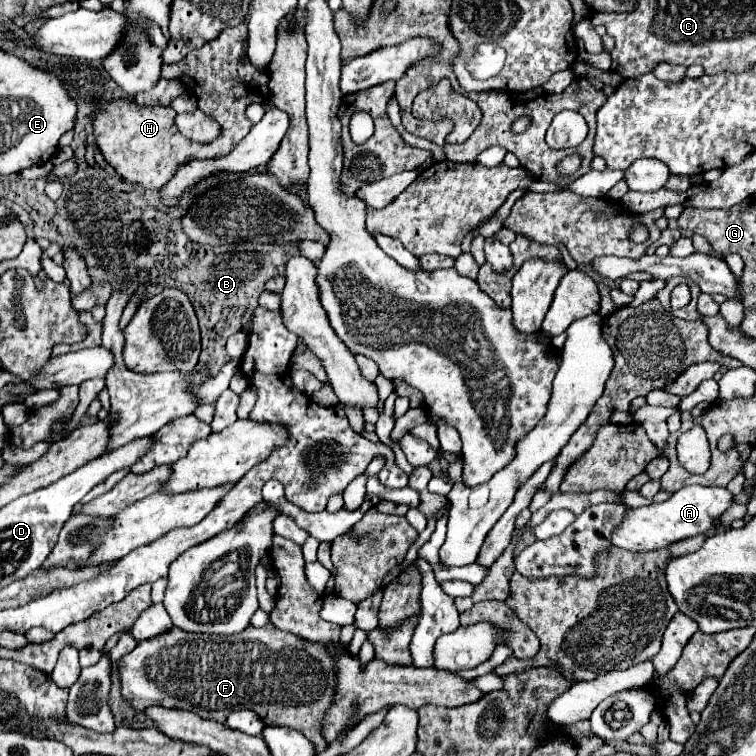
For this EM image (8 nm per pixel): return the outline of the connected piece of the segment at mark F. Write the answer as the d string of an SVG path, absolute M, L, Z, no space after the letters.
M267 624L263 628L249 626L243 632L231 636L189 634L179 628L173 628L173 632L167 632L165 636L143 640L135 646L135 650L129 656L125 656L125 660L121 660L121 694L141 712L151 706L179 708L221 724L225 724L227 716L233 710L249 708L261 720L265 720L265 724L299 730L307 740L315 744L319 752L325 752L325 740L321 740L321 732L317 732L317 728L321 728L325 710L333 702L335 672L333 660L327 654L329 648L339 648L339 642L327 646L313 644L309 640L291 636L289 632L285 634L273 628L273 624Z

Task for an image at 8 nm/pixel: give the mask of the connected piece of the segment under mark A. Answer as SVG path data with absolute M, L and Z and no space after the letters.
M685 486L665 502L655 502L641 508L627 508L623 522L613 530L611 544L623 550L647 552L665 548L677 540L697 536L713 528L713 520L719 518L731 506L731 492L719 486Z

